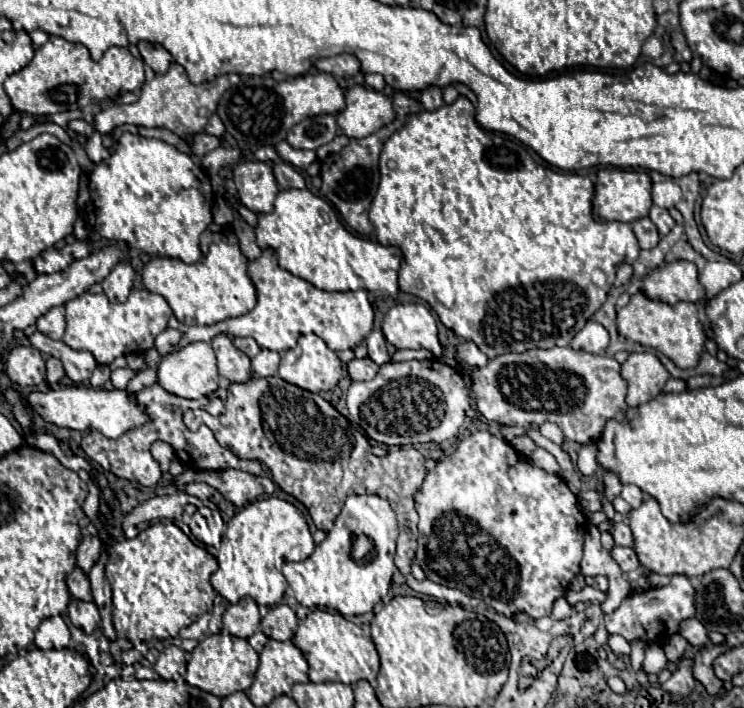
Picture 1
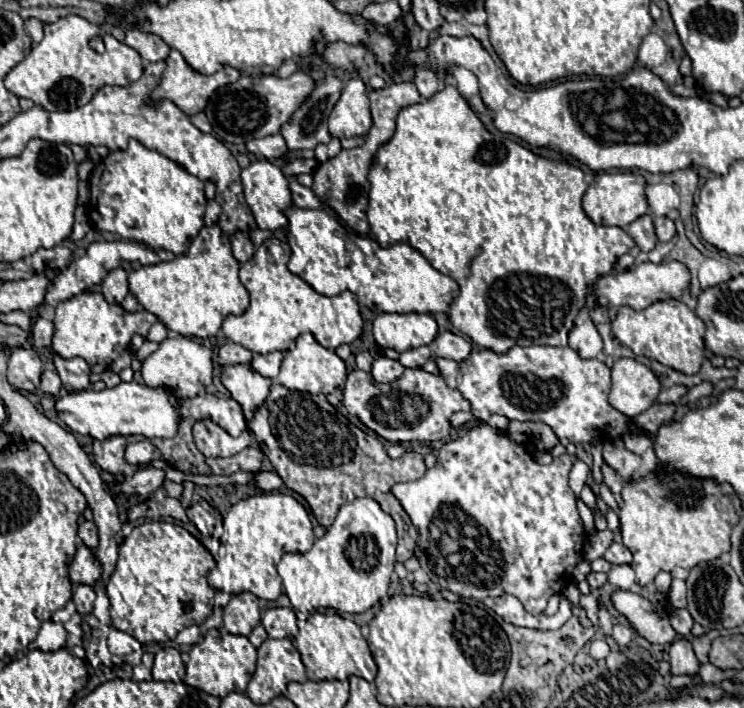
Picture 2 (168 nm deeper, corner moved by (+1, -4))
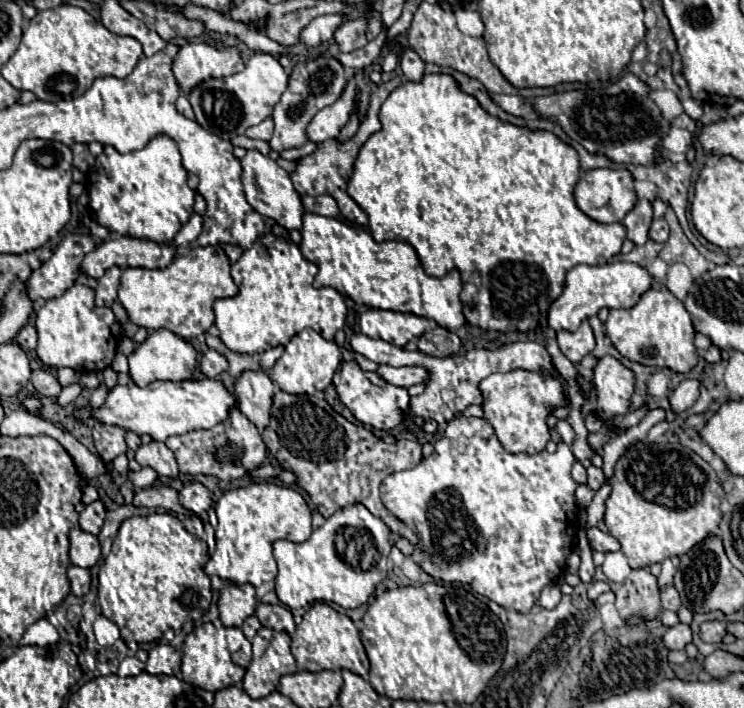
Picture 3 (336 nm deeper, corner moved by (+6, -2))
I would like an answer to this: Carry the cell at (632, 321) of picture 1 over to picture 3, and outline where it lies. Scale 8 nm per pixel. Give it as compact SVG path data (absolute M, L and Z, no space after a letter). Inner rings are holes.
M649 289L631 309L611 309L605 331L617 351L637 363L651 367L669 367L677 373L689 373L697 365L697 349L693 345L695 329L683 303L669 291Z

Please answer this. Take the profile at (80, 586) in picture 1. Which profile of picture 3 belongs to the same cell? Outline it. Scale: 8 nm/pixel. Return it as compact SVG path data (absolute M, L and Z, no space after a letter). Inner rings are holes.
M77 527L71 531L69 541L71 541L69 557L73 565L85 567L85 569L91 569L97 565L101 557L101 549L99 549L99 539L95 535L89 535Z

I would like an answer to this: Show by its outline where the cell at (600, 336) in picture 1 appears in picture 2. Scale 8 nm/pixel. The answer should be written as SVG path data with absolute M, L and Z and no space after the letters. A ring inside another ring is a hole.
M586 309L580 311L574 327L568 333L568 347L574 349L582 359L594 359L602 351L602 339L596 331Z

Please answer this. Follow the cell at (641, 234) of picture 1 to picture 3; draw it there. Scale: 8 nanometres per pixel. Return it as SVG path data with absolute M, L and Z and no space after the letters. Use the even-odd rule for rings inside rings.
M639 199L639 203L625 215L621 225L627 229L627 239L631 239L635 245L645 245L651 221L653 221L651 203L647 199Z

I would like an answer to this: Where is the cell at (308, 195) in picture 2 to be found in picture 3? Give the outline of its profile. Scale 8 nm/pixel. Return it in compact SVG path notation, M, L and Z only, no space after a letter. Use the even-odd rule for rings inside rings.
M303 195L301 203L303 203L305 211L313 211L313 213L319 213L319 215L325 215L325 217L337 217L339 215L335 199L329 197L329 195L319 195L319 197Z

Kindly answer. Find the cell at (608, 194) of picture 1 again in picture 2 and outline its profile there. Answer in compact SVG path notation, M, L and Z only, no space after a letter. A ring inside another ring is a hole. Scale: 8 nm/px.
M616 171L616 173L598 173L594 181L590 183L588 191L582 197L582 207L586 215L596 223L596 225L616 225L616 227L626 227L634 219L642 217L648 213L648 201L644 195L646 181L640 173L632 171Z

